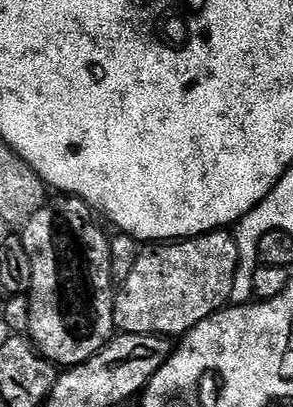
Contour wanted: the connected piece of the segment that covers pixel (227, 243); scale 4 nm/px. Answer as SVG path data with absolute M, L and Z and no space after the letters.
M226 229L143 248L136 267L132 267L132 275L121 282L114 298L115 330L181 338L194 329L196 323L231 304L236 269L237 247L233 232Z

